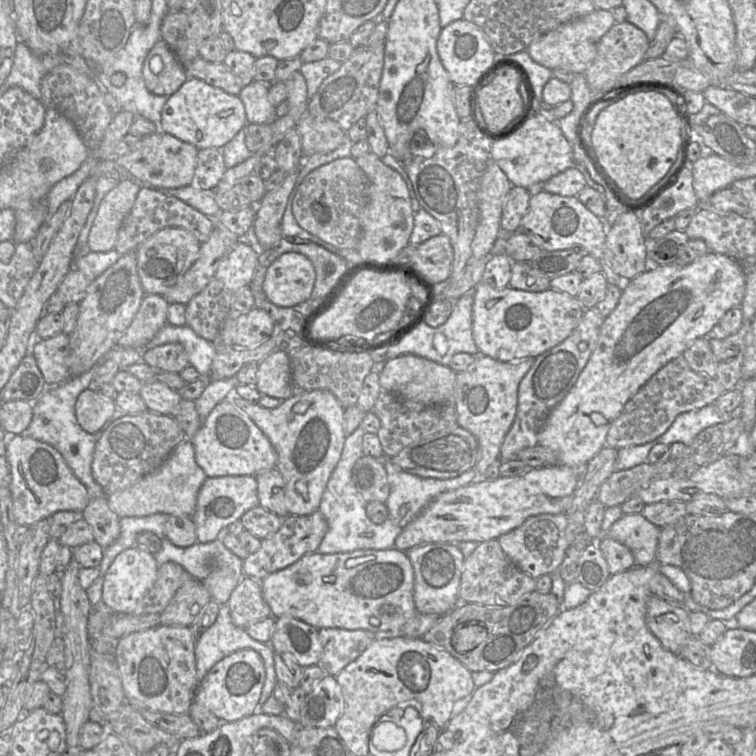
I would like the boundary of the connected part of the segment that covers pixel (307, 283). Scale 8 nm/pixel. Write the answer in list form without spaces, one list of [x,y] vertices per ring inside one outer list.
[[[288,252],[268,268],[263,291],[271,303],[292,307],[310,298],[315,279],[312,262],[302,254]]]

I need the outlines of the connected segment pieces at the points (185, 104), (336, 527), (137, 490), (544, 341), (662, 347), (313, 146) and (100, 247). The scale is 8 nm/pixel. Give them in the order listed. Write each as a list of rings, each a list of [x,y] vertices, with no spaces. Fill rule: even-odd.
[[[189,77],[164,104],[159,131],[190,143],[199,150],[222,148],[247,124],[245,107],[238,95],[226,93],[201,79]]]
[[[359,426],[349,434],[344,443],[340,460],[334,468],[322,495],[318,511],[325,517],[328,530],[318,552],[321,554],[346,553],[360,549],[386,550],[394,547],[395,540],[404,527],[390,524],[375,524],[366,514],[366,501],[355,488],[352,470],[363,454],[364,429]],[[377,525],[377,526],[376,526]]]
[[[186,439],[175,447],[159,468],[130,487],[111,494],[107,502],[120,519],[156,513],[191,517],[196,510],[198,492],[206,479],[205,473],[196,463],[192,441]]]
[[[481,281],[474,290],[472,334],[482,355],[502,362],[535,358],[563,342],[577,327],[585,309],[577,297],[560,290],[494,289]]]
[[[709,252],[687,265],[669,264],[645,270],[629,281],[621,292],[615,309],[604,318],[598,341],[576,383],[549,413],[538,433],[539,445],[556,452],[558,464],[582,469],[606,446],[608,431],[625,404],[664,365],[683,354],[693,342],[717,324],[727,311],[740,307],[745,294],[746,275],[732,258]],[[599,413],[605,422],[596,425],[592,414]]]
[[[304,112],[296,129],[301,137],[302,155],[329,153],[337,149],[344,140],[346,132],[331,119],[316,119]]]
[[[122,179],[103,197],[88,235],[88,247],[93,252],[107,252],[115,248],[118,231],[130,213],[140,186]]]

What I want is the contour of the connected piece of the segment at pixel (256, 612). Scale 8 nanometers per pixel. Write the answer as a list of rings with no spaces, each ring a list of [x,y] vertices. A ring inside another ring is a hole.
[[[247,576],[234,589],[227,605],[233,624],[243,629],[272,616],[263,597],[261,583]]]

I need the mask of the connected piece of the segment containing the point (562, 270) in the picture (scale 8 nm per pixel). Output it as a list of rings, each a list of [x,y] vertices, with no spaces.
[[[575,246],[565,250],[542,250],[531,260],[524,262],[534,271],[551,280],[575,271],[581,259],[586,255],[588,253],[582,246]]]

